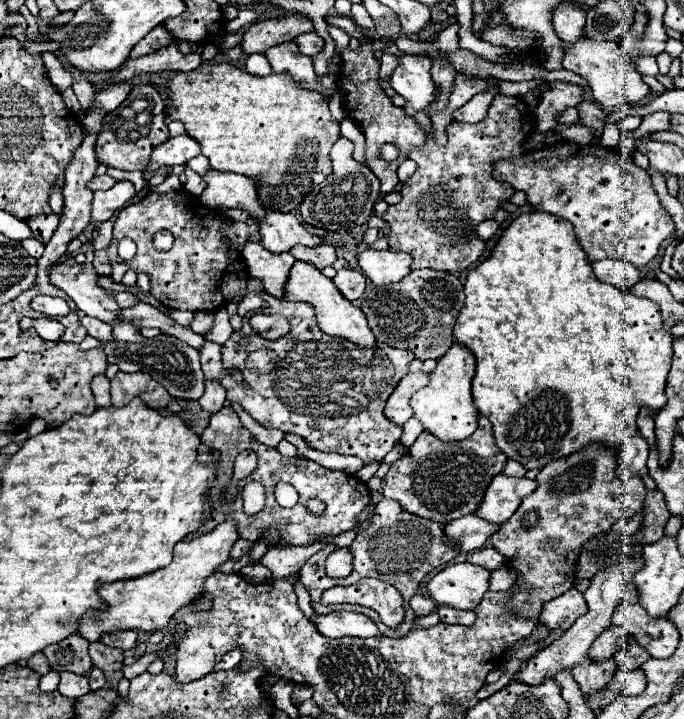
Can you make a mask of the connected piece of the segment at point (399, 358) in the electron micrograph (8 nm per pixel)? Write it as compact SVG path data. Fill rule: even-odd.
M263 294L263 308L265 314L281 314L291 322L291 332L275 342L263 340L257 336L251 326L249 318L255 312L247 312L243 318L243 328L239 332L233 332L231 338L223 344L223 366L227 370L237 368L243 374L243 380L237 382L229 374L221 380L223 388L227 390L227 400L239 402L247 414L251 414L261 426L265 428L277 428L283 432L293 432L297 436L303 436L305 442L321 452L337 452L337 454L353 454L363 460L363 464L381 462L387 452L393 450L393 446L399 442L403 430L397 424L391 424L383 416L383 408L399 380L409 372L407 366L413 360L413 352L409 350L397 350L389 346L371 346L371 348L359 348L347 340L325 336L317 322L315 312L305 302L287 302L277 300L273 296ZM247 338L249 342L241 348L241 340Z

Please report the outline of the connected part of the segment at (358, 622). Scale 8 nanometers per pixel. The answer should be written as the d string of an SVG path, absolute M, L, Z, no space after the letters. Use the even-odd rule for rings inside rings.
M331 612L331 614L325 614L325 616L313 614L309 620L327 638L381 636L377 626L365 614L357 614L357 612Z

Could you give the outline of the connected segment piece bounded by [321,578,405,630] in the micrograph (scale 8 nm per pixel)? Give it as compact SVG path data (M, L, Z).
M363 578L355 586L337 586L327 590L321 596L323 604L361 604L379 614L379 620L397 630L401 620L405 618L403 612L403 598L401 594L391 588L391 584L377 580L377 578Z

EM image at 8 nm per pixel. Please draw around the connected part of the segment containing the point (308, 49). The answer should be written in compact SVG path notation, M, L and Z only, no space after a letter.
M307 32L305 36L295 36L293 42L299 46L299 52L303 52L305 56L315 56L317 52L321 52L323 48L323 38L317 36L315 32Z

